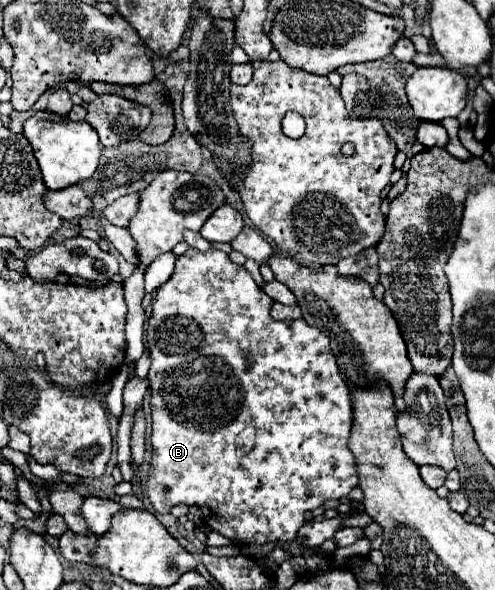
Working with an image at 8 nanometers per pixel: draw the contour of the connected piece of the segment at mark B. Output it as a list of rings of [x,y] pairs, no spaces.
[[[189,248],[183,256],[177,258],[173,276],[159,286],[155,300],[151,304],[151,318],[147,322],[145,342],[151,352],[151,368],[149,368],[149,384],[151,384],[151,416],[153,416],[153,430],[151,430],[151,470],[147,482],[147,496],[153,504],[155,512],[169,514],[175,504],[187,506],[201,506],[205,524],[223,534],[229,540],[241,540],[245,544],[265,544],[275,540],[293,540],[297,530],[305,524],[305,512],[321,506],[325,500],[347,496],[359,482],[357,478],[357,464],[353,452],[349,450],[349,432],[353,426],[353,400],[347,382],[343,380],[341,372],[337,370],[337,362],[333,358],[329,338],[309,326],[303,318],[299,320],[283,320],[277,322],[271,318],[269,310],[273,300],[255,284],[251,274],[229,260],[229,256],[221,250],[207,250],[199,252],[197,248]]]

